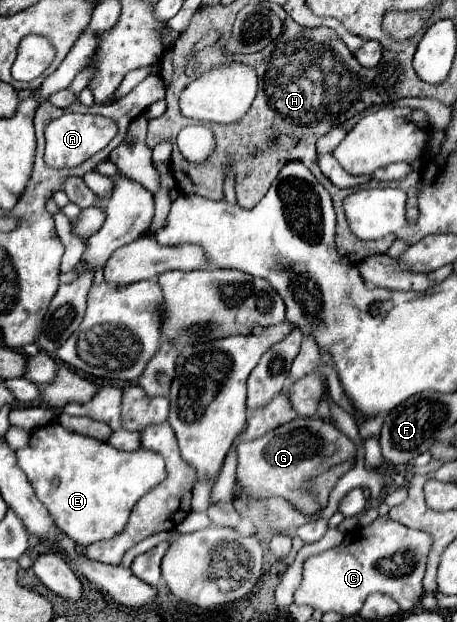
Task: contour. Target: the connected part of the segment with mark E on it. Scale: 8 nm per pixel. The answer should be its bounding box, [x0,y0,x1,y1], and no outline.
[19,423,165,547]

